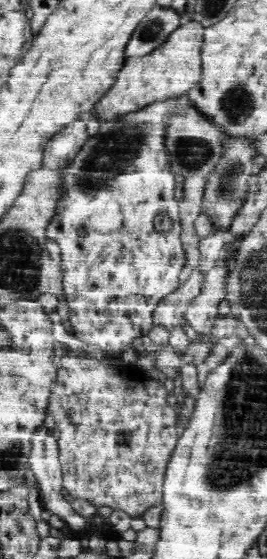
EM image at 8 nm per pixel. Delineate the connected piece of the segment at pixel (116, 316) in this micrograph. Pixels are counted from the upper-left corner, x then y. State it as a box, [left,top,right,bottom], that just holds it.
[45,91,194,352]

